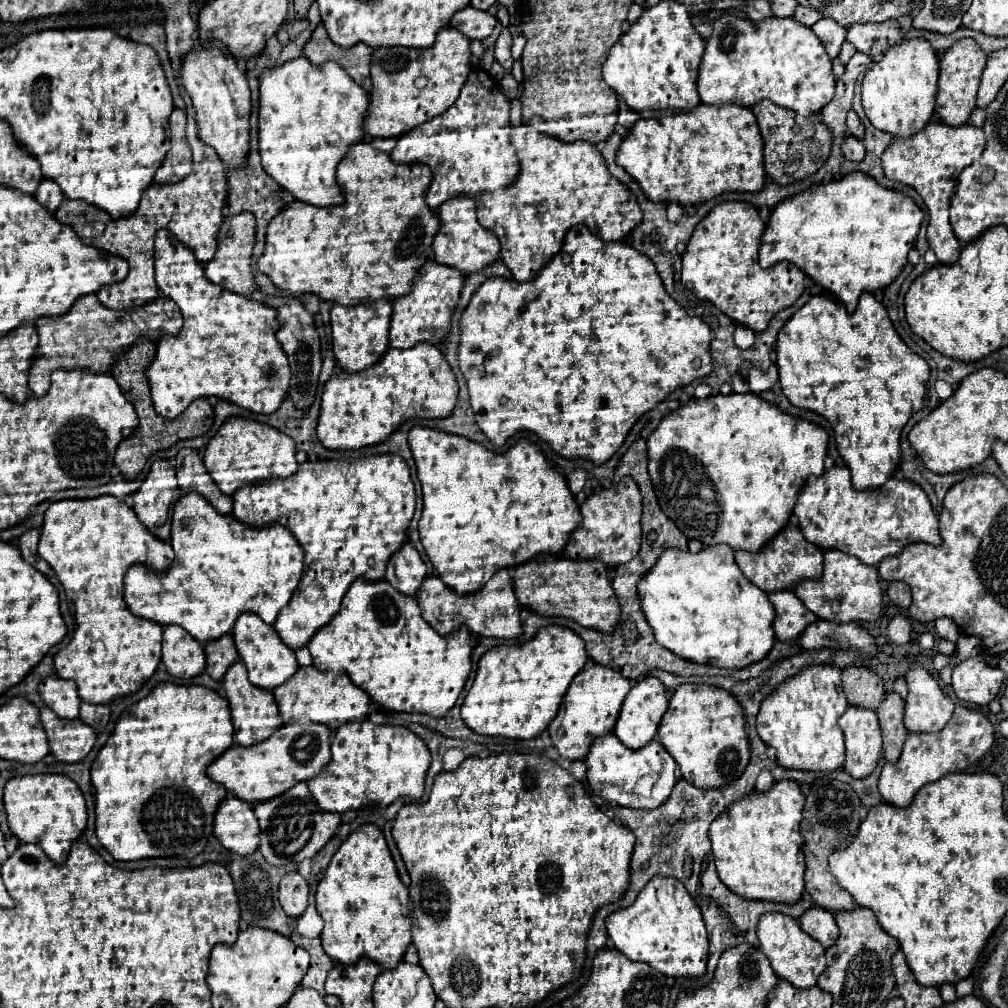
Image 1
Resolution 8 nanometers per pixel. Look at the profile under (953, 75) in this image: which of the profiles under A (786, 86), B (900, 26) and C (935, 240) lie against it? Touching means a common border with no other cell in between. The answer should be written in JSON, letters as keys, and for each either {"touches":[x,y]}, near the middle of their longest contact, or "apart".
{"A":"apart","B":"apart","C":{"touches":[949,124]}}

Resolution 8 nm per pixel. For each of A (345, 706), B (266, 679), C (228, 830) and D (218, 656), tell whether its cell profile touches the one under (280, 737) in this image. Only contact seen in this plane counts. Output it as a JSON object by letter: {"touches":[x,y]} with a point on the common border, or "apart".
{"A":{"touches":[310,720]},"B":"apart","C":{"touches":[240,798]},"D":"apart"}

